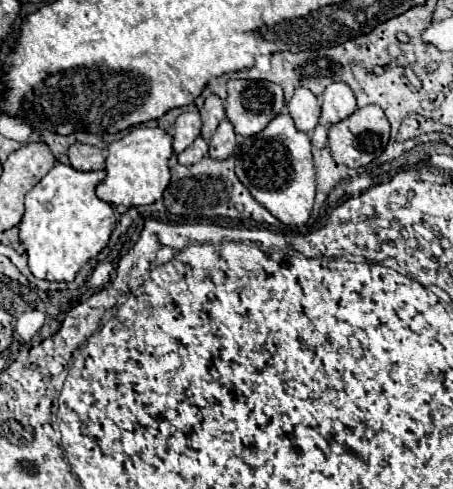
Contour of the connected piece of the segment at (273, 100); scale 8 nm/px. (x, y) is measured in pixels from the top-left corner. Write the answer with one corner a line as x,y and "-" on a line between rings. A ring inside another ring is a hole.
229,80
225,114
241,136
259,134
285,108
281,86
265,80

